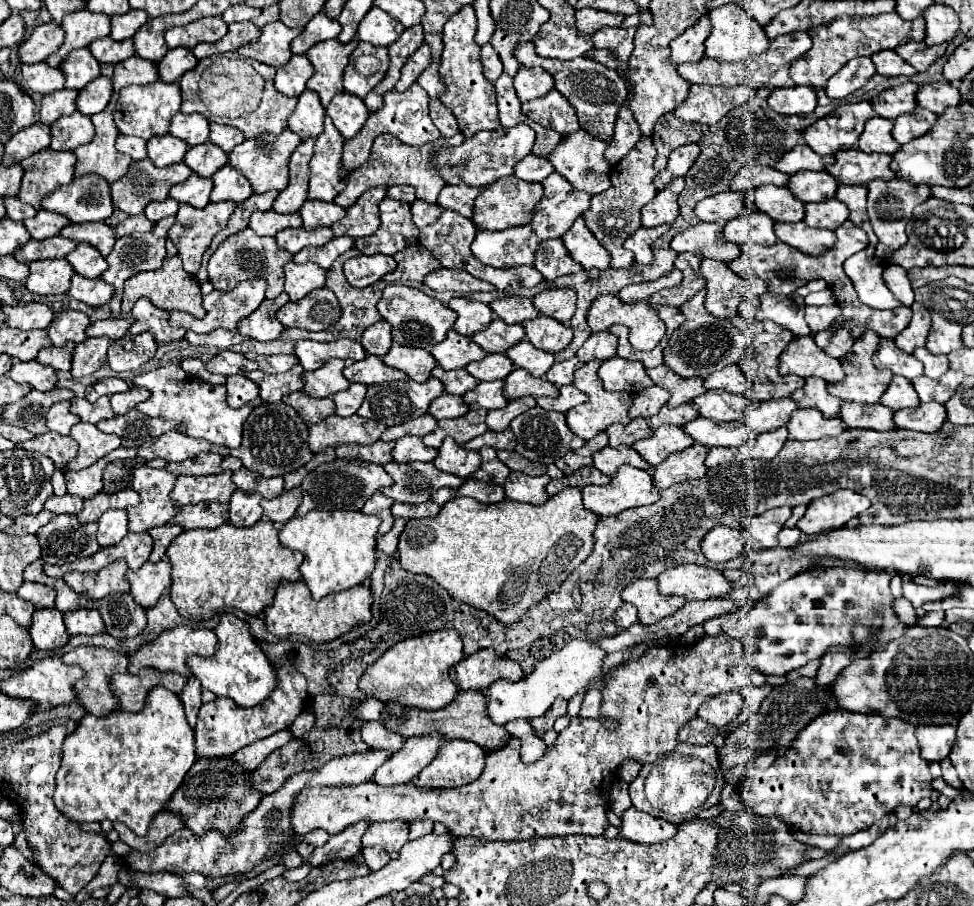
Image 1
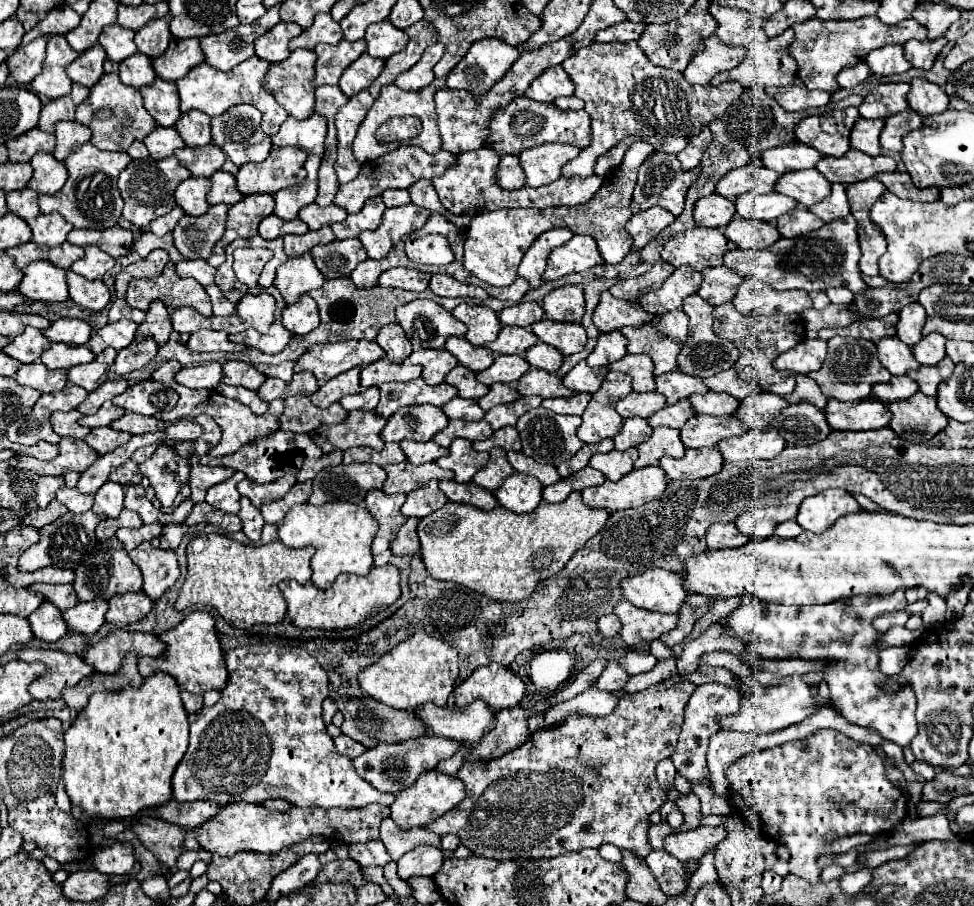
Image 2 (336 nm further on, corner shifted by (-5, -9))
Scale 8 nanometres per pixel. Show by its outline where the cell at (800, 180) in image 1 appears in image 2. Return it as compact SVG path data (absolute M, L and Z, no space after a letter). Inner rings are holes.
M803 169L795 173L785 173L775 183L775 191L793 197L803 205L813 205L829 195L829 181L817 169Z

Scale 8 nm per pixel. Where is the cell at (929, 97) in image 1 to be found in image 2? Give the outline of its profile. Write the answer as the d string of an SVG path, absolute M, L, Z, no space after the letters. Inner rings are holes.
M915 77L911 81L911 91L907 93L907 103L913 111L917 111L921 117L933 115L933 113L943 113L949 105L949 97L945 91L921 77Z

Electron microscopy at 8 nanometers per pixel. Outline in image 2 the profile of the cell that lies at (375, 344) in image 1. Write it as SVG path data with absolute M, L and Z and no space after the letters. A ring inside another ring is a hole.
M391 323L383 327L375 339L387 353L387 357L395 363L405 361L411 355L411 343L405 337L405 331L401 329L399 323Z

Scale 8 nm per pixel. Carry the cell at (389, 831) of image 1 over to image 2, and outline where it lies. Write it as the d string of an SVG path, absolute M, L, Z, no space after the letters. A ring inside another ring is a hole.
M419 845L397 861L397 873L401 879L409 879L415 875L433 877L441 869L443 861L445 857L441 849L431 847L431 845Z

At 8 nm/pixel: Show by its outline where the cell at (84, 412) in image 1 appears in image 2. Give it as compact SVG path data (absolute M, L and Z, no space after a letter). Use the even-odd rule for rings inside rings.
M107 401L95 415L83 417L81 423L83 423L85 427L91 427L91 429L93 429L93 427L105 427L105 425L111 425L115 419L123 417L123 413L125 413L125 409L121 409L121 407L113 405L111 401Z

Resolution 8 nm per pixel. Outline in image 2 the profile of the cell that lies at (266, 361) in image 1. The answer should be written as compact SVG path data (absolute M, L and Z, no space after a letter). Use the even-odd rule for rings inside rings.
M285 361L281 365L255 365L261 373L265 373L267 377L279 377L283 381L291 381L293 377L293 367L295 363L293 361Z

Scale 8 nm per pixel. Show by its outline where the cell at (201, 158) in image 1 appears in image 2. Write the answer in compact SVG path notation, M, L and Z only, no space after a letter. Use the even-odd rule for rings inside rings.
M209 143L209 145L203 145L203 147L175 149L173 155L195 177L211 177L215 171L221 169L221 165L227 159L227 155L215 143Z

